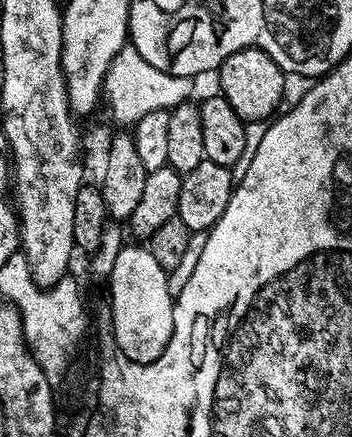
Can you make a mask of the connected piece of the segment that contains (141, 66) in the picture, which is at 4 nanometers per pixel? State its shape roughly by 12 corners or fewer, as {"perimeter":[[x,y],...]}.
{"perimeter":[[128,43],[112,59],[105,104],[122,127],[191,100],[195,82]]}

